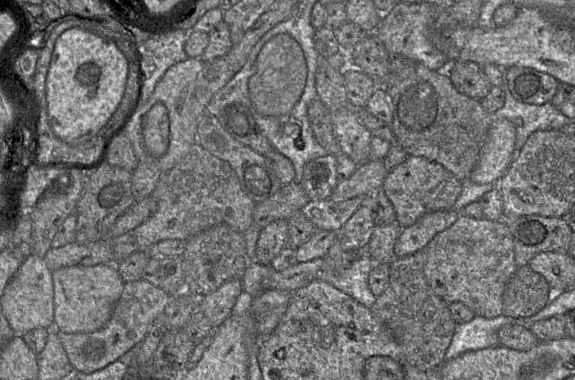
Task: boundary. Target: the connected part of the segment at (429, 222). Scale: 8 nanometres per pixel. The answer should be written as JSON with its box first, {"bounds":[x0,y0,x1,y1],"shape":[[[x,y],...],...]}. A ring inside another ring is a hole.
{"bounds":[394,209,459,258],"shape":[[[453,209],[430,212],[413,225],[401,229],[394,244],[394,257],[403,258],[425,248],[436,234],[449,228],[459,215]]]}

